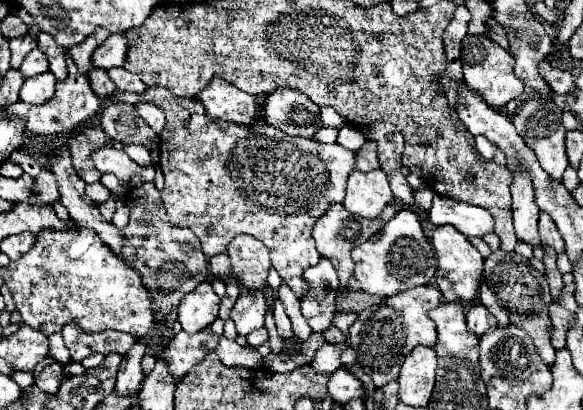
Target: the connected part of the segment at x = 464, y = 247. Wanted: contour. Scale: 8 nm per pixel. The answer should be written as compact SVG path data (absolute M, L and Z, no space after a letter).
M452 225L438 227L432 235L432 245L438 257L438 271L436 271L436 285L450 303L466 303L472 305L478 301L480 291L480 279L484 273L484 259L482 255L468 243L460 231L456 231Z

